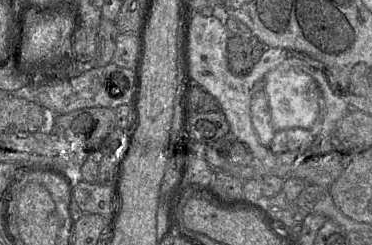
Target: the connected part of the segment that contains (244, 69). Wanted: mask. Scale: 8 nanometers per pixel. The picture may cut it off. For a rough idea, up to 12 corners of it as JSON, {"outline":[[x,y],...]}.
{"outline":[[231,35],[228,68],[248,75],[266,46],[254,35]]}

